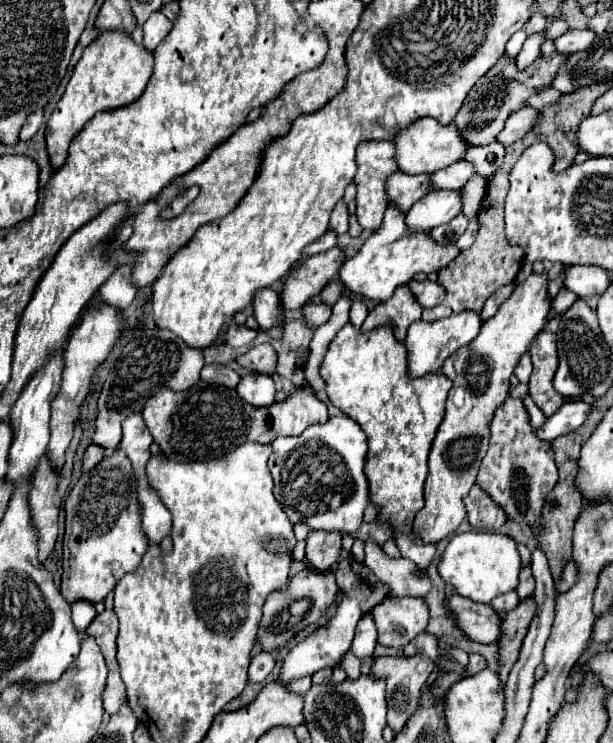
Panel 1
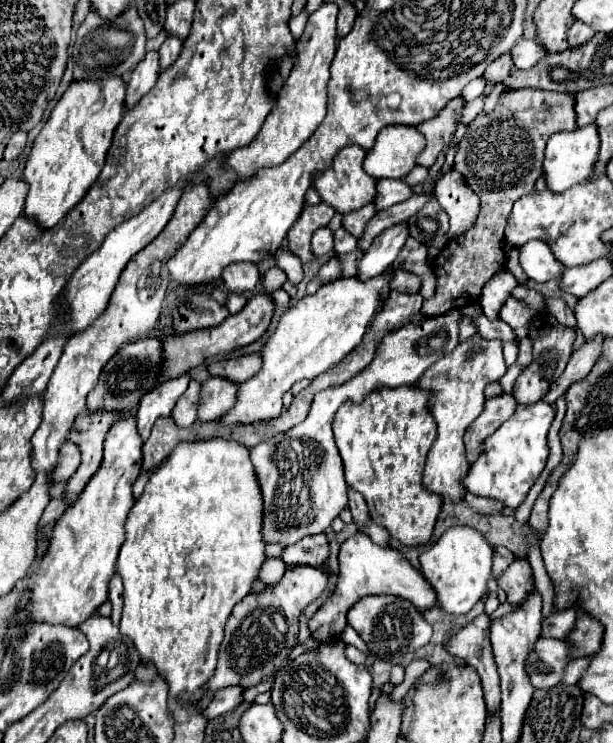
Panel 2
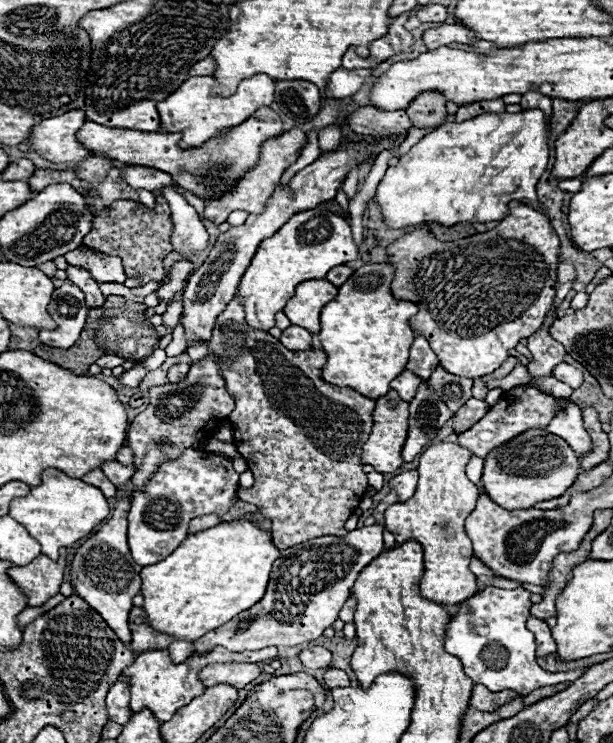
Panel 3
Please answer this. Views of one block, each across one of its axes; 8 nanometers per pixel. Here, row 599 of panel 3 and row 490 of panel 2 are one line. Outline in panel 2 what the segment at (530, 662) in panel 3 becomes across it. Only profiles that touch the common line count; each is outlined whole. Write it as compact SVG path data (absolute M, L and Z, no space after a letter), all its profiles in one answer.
M546 402L518 406L516 414L484 442L484 452L480 454L476 464L470 466L468 476L464 478L464 486L468 488L468 492L496 498L508 508L520 506L546 466L548 452L544 452L544 440L548 438L548 430L554 418L556 410Z

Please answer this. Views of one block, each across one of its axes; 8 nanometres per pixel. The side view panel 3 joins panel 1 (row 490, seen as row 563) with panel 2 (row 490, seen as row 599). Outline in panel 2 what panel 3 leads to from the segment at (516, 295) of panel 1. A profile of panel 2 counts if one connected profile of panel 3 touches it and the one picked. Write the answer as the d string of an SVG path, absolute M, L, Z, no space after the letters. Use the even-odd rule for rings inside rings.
M474 334L466 342L458 344L448 356L434 362L420 378L418 386L432 390L436 396L430 402L432 416L438 424L438 434L432 444L432 450L426 460L424 468L424 488L436 496L448 498L452 504L460 504L464 494L468 492L464 486L464 478L470 470L470 464L464 456L464 442L462 436L466 428L482 414L484 410L484 388L490 382L500 380L506 374L506 364L502 356L502 342L500 340L486 340L480 334ZM478 346L478 352L472 348Z

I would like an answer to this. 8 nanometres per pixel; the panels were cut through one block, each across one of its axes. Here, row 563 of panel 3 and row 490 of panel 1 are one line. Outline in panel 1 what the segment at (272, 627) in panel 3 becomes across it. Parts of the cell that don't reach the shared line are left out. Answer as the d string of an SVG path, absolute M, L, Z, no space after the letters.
M330 416L326 424L310 426L300 436L280 436L272 442L272 454L268 458L268 468L274 478L274 494L288 518L294 524L304 522L312 530L326 530L326 532L342 532L354 534L362 526L364 510L370 504L368 494L368 478L364 474L368 456L366 434L360 430L356 422L348 416Z

